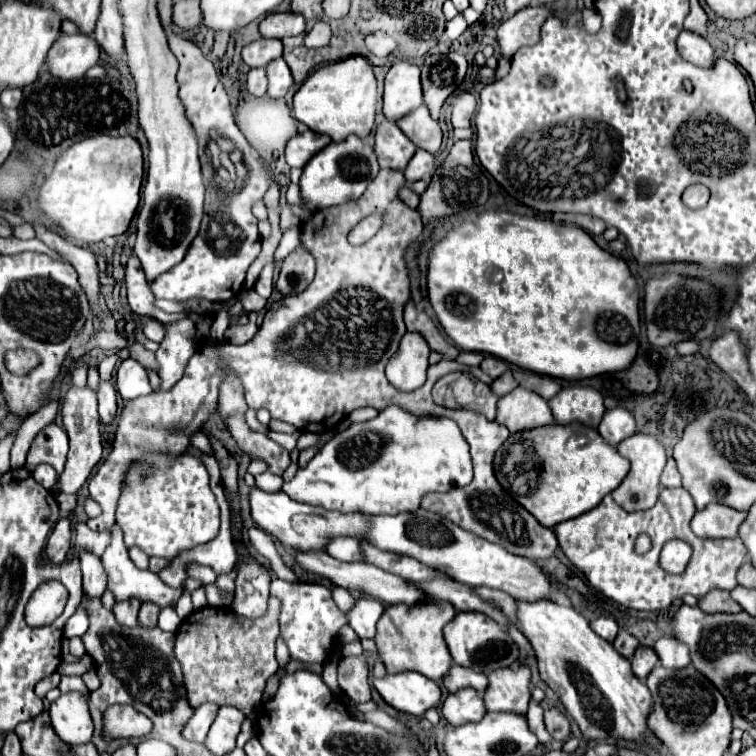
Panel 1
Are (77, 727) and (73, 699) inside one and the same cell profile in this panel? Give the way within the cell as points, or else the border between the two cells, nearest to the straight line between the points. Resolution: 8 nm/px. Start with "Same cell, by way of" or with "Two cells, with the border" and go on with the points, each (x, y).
Same cell, by way of (75, 713)

